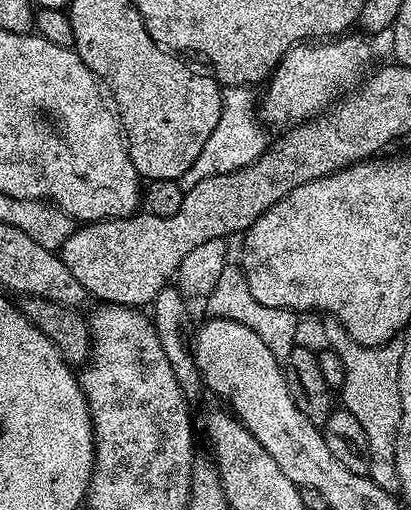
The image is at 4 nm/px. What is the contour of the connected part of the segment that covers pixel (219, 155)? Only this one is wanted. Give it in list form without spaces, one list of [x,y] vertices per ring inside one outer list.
[[[227,86],[223,89],[220,120],[216,120],[216,128],[212,128],[212,136],[208,136],[204,148],[200,148],[200,156],[192,160],[192,168],[188,168],[184,176],[176,179],[182,191],[196,188],[196,184],[200,184],[200,180],[208,180],[208,176],[227,174],[238,170],[241,166],[247,166],[268,149],[265,134],[267,131],[256,113],[254,92],[249,86]]]

